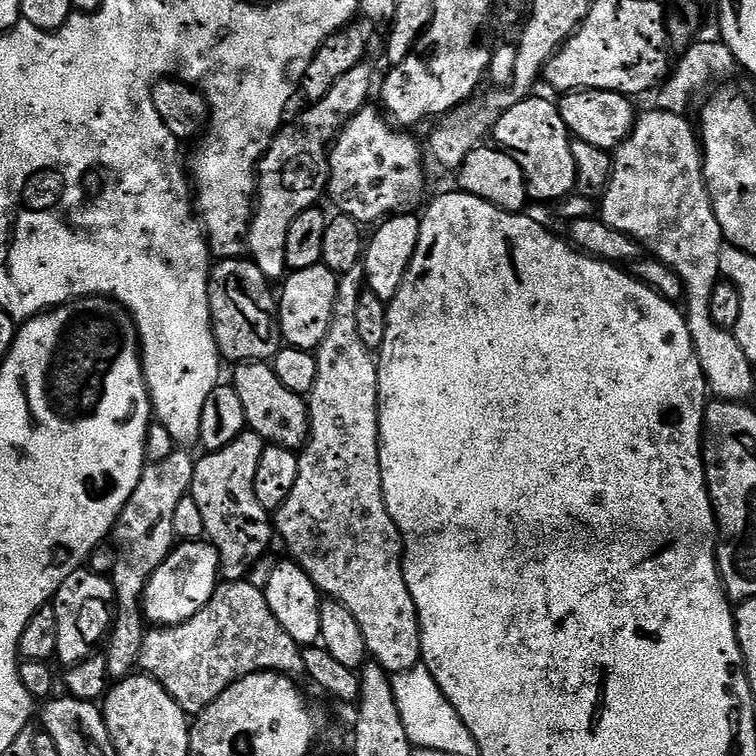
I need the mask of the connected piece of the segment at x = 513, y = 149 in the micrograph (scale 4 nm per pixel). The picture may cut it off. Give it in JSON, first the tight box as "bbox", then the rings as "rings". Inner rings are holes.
{"bbox":[490,95,576,202],"rings":[[[529,95],[510,106],[510,110],[506,110],[492,127],[490,136],[495,147],[510,154],[510,158],[514,158],[518,166],[522,166],[522,174],[528,183],[528,195],[533,201],[559,202],[576,192],[573,137],[566,122],[562,122],[559,107],[553,101],[551,104],[550,101],[536,95]]]}

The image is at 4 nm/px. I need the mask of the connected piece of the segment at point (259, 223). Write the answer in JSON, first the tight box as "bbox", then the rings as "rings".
{"bbox":[246,62,373,281],"rings":[[[362,62],[354,66],[354,70],[342,74],[326,98],[309,103],[308,109],[293,124],[285,123],[272,139],[272,145],[264,152],[258,165],[246,252],[269,281],[279,281],[288,268],[286,234],[290,230],[290,222],[294,222],[302,210],[317,207],[321,203],[320,196],[322,200],[325,195],[329,178],[328,154],[336,133],[351,116],[358,114],[369,103],[368,95],[371,92],[373,95],[372,68],[368,62]]]}

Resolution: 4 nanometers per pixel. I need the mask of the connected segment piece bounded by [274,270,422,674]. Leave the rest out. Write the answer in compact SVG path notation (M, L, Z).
M363 271L345 272L339 277L338 287L336 290L336 305L332 311L332 321L330 330L326 330L326 338L315 349L316 365L318 366L318 378L314 378L314 386L306 397L308 405L308 443L304 445L299 453L300 465L298 466L298 482L294 482L294 490L290 490L290 498L274 514L274 528L284 539L284 544L288 547L291 559L294 561L305 574L314 582L314 586L319 588L321 593L327 599L336 600L350 614L354 614L354 619L358 621L358 626L362 626L362 634L366 638L369 657L375 663L380 664L385 672L395 674L405 672L411 668L417 667L421 663L420 655L420 619L414 606L414 598L406 586L404 577L404 541L400 538L400 531L390 518L390 510L386 510L384 501L384 491L382 490L382 470L380 469L380 391L378 390L378 378L376 377L377 361L373 353L364 345L362 338L358 334L358 322L354 318L354 310L358 306L358 298L366 281Z

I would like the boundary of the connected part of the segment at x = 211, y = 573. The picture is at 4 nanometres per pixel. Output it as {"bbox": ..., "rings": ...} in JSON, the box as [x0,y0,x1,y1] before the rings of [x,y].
{"bbox":[142,542,221,626],"rings":[[[207,542],[177,543],[172,553],[162,562],[162,566],[154,570],[146,586],[142,601],[142,615],[145,621],[152,626],[167,626],[181,624],[194,618],[194,614],[198,614],[198,610],[202,610],[202,606],[210,602],[221,572],[220,555],[211,544]]]}

